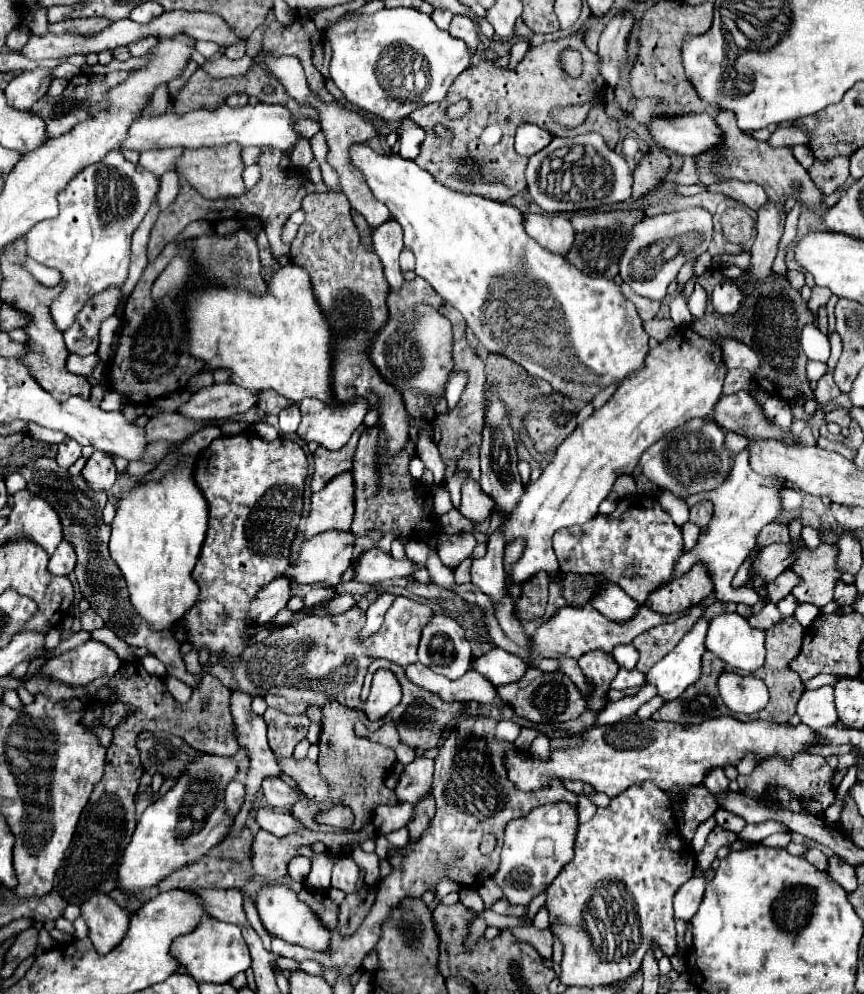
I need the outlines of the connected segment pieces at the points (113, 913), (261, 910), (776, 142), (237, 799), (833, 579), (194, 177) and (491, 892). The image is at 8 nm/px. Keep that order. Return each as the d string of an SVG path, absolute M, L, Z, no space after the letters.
M96 894L82 902L80 916L88 924L88 936L98 954L108 954L116 948L128 930L128 914L108 894Z
M272 884L272 886L264 886L258 894L258 902L256 902L260 920L264 924L264 928L274 934L284 938L286 942L292 944L300 944L306 948L314 948L314 950L328 950L328 942L330 942L330 930L322 926L322 922L316 918L316 914L298 900L296 892L292 892L288 886L284 884Z
M788 126L788 128L778 128L770 140L768 140L772 146L796 146L796 144L810 144L810 136L806 130L802 128L796 128L796 126Z
M232 780L232 782L226 786L226 794L224 794L224 806L226 806L226 812L228 812L230 816L238 814L242 802L244 802L244 784Z
M806 546L796 548L796 558L792 570L800 576L802 584L798 584L792 594L798 602L810 602L818 608L824 608L828 602L834 600L834 588L842 576L840 570L836 570L836 556L838 548L832 546L832 572L830 570L830 550L828 546L818 546L816 550L808 550Z
M226 144L226 146L216 146L216 148L200 148L200 150L184 150L182 156L176 160L176 174L184 176L190 186L194 186L200 194L206 198L226 198L226 196L240 196L246 192L244 180L242 180L242 170L244 164L240 160L240 146Z
M492 877L482 880L477 891L484 902L485 910L491 909L492 905L503 896L502 890L496 886Z

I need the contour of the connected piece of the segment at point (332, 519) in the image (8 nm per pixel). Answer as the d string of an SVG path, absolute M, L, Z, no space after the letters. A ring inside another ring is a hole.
M352 472L338 474L320 492L312 494L312 510L304 536L312 538L326 530L348 530L354 520L354 478Z

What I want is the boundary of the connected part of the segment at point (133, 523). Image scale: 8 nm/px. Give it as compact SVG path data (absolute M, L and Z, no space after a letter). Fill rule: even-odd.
M182 458L182 468L166 474L160 482L148 482L144 486L134 486L122 494L116 518L112 522L110 536L110 556L122 570L126 580L130 602L138 616L148 622L150 630L168 630L184 618L184 614L198 602L198 582L194 582L192 570L200 554L204 536L208 530L208 510L202 492L192 480L192 460Z

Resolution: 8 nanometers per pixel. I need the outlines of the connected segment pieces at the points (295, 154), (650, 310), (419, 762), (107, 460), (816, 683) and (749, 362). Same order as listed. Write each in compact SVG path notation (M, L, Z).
M304 138L300 140L294 148L292 148L292 154L290 154L290 164L298 170L305 169L309 163L314 159L312 148L310 148L310 142Z
M622 284L622 294L624 294L626 298L630 298L630 302L634 302L634 306L638 308L638 314L640 314L642 320L652 320L652 318L658 314L660 302L650 300L650 298L642 298L642 296L634 294L634 292L630 290L630 286L626 286L626 284Z
M420 756L410 762L396 786L396 796L400 802L418 802L426 794L432 794L432 778L434 778L434 760Z
M94 450L94 454L88 458L88 462L82 470L82 476L92 490L106 490L108 492L118 476L118 470L116 470L110 454L102 454L102 452Z
M819 674L814 678L810 679L808 682L804 683L806 690L812 690L824 685L835 685L838 682L838 678L831 674Z
M722 338L722 350L724 350L724 362L728 368L744 368L754 372L760 366L760 358L754 350L750 350L746 344L734 340L734 338Z

